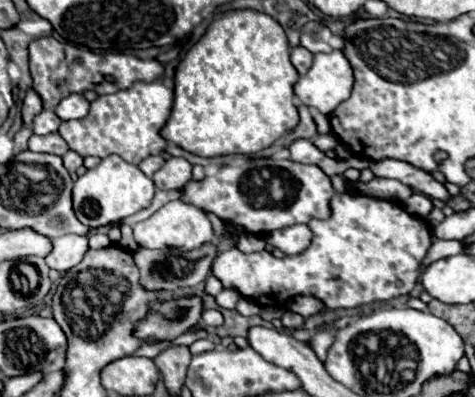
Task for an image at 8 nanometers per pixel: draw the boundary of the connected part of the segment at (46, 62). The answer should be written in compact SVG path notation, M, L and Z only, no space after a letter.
M41 37L31 41L29 45L29 69L33 77L33 89L43 97L43 109L55 109L63 97L69 97L71 93L83 93L83 91L97 91L99 95L117 93L123 89L129 89L135 81L155 81L163 75L163 65L159 61L143 61L133 55L125 53L107 53L97 55L87 49L79 49L71 43L61 43L53 37Z

